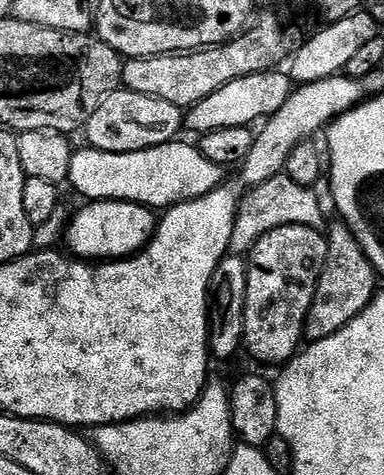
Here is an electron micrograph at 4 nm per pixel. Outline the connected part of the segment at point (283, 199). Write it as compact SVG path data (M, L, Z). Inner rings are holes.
M280 174L264 181L260 185L249 188L236 217L236 225L232 229L232 241L230 242L229 254L249 256L250 248L264 233L276 229L280 224L291 223L292 225L304 225L317 231L322 231L327 226L328 218L322 212L322 203L318 200L317 190L296 185L292 177Z

